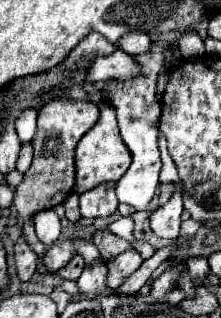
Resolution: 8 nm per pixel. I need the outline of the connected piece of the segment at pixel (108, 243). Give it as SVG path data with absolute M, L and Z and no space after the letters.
M110 229L96 231L96 233L92 235L92 239L90 239L90 241L98 247L98 251L100 251L100 255L102 255L102 259L104 259L104 261L110 261L112 257L120 255L122 251L126 251L126 249L130 247L130 245L128 245L128 241L124 241L124 239L120 239L118 235L110 233Z

